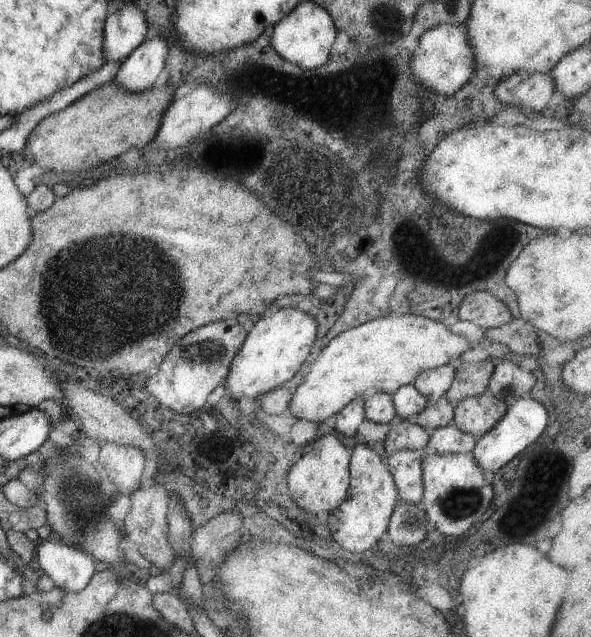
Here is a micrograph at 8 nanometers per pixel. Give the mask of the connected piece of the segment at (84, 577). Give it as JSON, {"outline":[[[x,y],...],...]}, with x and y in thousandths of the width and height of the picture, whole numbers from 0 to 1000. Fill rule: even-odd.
{"outline":[[[90,841],[63,852],[59,874],[61,885],[88,911],[91,920],[108,928],[140,926],[161,898],[154,873],[107,854]]]}

